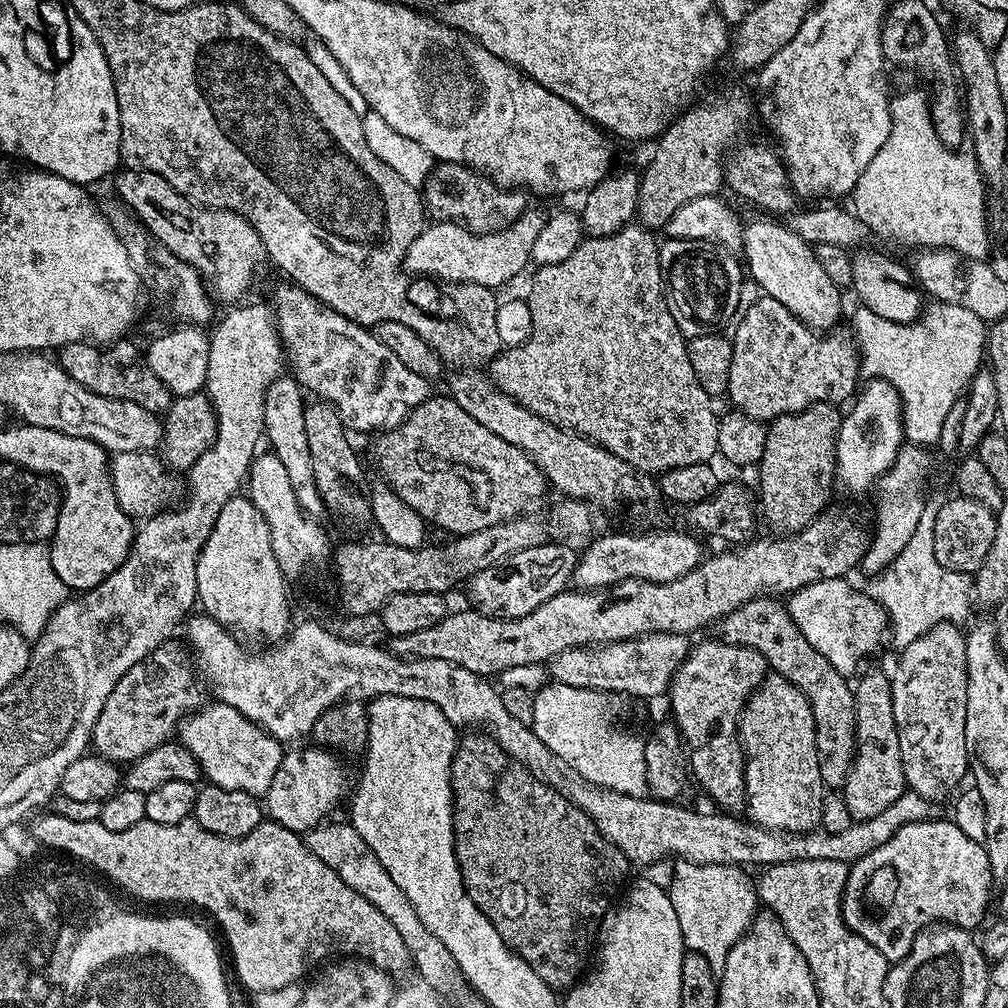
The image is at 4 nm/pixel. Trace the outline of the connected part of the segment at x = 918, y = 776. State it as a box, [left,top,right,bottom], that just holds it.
[890,623,970,802]

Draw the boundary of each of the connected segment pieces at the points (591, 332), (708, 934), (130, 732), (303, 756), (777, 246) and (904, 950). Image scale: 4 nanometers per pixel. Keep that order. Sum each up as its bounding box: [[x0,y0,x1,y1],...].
[[490,222,718,474],[667,862,758,973],[91,642,201,762],[266,747,350,834],[742,218,844,330],[842,819,994,962]]

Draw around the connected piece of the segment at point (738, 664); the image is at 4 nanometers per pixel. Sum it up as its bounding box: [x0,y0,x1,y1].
[670,638,770,814]

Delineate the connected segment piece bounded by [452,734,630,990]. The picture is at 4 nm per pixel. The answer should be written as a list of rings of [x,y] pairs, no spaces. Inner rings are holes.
[[[468,734],[468,735],[476,735],[476,736],[468,736],[468,737],[466,737],[466,738],[465,738],[465,740],[464,740],[464,737],[463,737],[463,739],[461,739],[461,740],[460,740],[460,741],[459,741],[459,744],[458,744],[458,747],[457,747],[457,750],[456,750],[456,757],[455,757],[455,758],[453,758],[453,759],[452,759],[452,817],[453,817],[453,818],[454,818],[454,842],[455,842],[455,844],[456,844],[456,857],[457,857],[457,858],[458,858],[458,866],[459,866],[459,867],[460,867],[460,873],[461,873],[461,874],[462,874],[462,882],[463,882],[463,883],[464,883],[464,885],[465,885],[465,886],[466,886],[466,894],[470,894],[470,898],[471,898],[471,899],[472,899],[472,901],[473,901],[473,902],[474,902],[474,906],[478,906],[478,910],[482,910],[482,914],[486,914],[486,918],[490,918],[490,922],[491,922],[491,923],[492,923],[492,925],[493,925],[493,926],[494,926],[494,930],[498,930],[498,934],[502,934],[502,938],[503,938],[503,939],[504,939],[504,941],[505,941],[505,942],[506,942],[506,946],[510,946],[510,947],[511,947],[511,948],[513,948],[513,949],[514,949],[514,951],[515,951],[515,952],[516,952],[516,953],[517,953],[517,954],[519,954],[519,956],[520,956],[520,957],[522,957],[522,959],[523,959],[523,960],[524,960],[524,961],[525,961],[525,962],[526,962],[526,963],[527,963],[527,964],[528,964],[528,965],[529,965],[529,966],[530,966],[530,970],[534,970],[534,974],[538,974],[538,978],[542,978],[542,982],[546,982],[546,983],[547,983],[547,984],[548,984],[548,985],[550,985],[550,986],[551,986],[551,987],[552,987],[552,988],[553,988],[553,989],[554,989],[554,990],[567,990],[567,989],[569,989],[569,988],[571,988],[571,987],[572,987],[572,985],[573,985],[573,984],[575,984],[575,983],[577,983],[577,981],[579,981],[579,980],[580,980],[580,979],[581,979],[581,976],[582,976],[582,973],[583,973],[583,972],[584,972],[584,971],[585,971],[585,968],[584,968],[584,963],[586,963],[586,962],[587,962],[587,960],[588,960],[588,955],[590,955],[590,956],[589,956],[589,960],[590,960],[590,957],[591,957],[591,956],[592,956],[592,955],[593,955],[593,952],[594,952],[594,945],[595,945],[595,944],[596,944],[596,943],[597,943],[597,940],[598,940],[598,933],[599,933],[599,930],[600,930],[600,926],[601,926],[601,923],[602,923],[602,921],[603,921],[603,919],[604,919],[604,915],[606,915],[606,913],[607,913],[607,912],[609,912],[609,910],[610,910],[610,909],[611,909],[611,908],[612,908],[612,907],[613,907],[613,904],[614,904],[614,899],[613,899],[613,900],[612,900],[612,895],[614,895],[614,894],[615,894],[615,892],[616,892],[616,891],[618,891],[618,892],[617,892],[617,893],[619,893],[619,892],[620,892],[620,891],[621,891],[621,889],[623,889],[623,888],[624,888],[624,887],[625,887],[625,884],[626,884],[626,881],[627,881],[627,880],[628,880],[628,879],[629,879],[629,876],[628,876],[628,871],[630,871],[630,865],[629,865],[629,863],[628,863],[628,859],[627,859],[627,858],[626,858],[626,857],[624,857],[624,855],[623,855],[623,854],[622,854],[622,852],[621,852],[621,851],[620,851],[620,850],[618,850],[618,849],[617,849],[617,848],[615,848],[615,847],[614,847],[614,845],[612,845],[612,843],[610,843],[610,842],[609,842],[609,840],[608,840],[608,839],[607,839],[607,838],[605,838],[605,837],[604,837],[604,836],[603,836],[603,834],[601,834],[601,832],[600,832],[600,831],[599,831],[599,830],[598,830],[598,826],[597,826],[597,825],[596,825],[596,824],[595,824],[595,823],[594,823],[594,821],[593,821],[593,820],[592,820],[592,819],[590,819],[590,817],[588,817],[588,816],[587,816],[587,815],[586,815],[586,813],[584,813],[584,812],[583,812],[583,811],[582,811],[582,809],[581,809],[581,808],[579,808],[579,807],[578,807],[578,806],[574,806],[574,805],[573,805],[573,804],[571,804],[571,802],[570,802],[570,801],[569,801],[569,800],[568,800],[568,799],[566,799],[566,798],[565,798],[565,797],[564,797],[564,796],[563,796],[563,794],[562,794],[562,793],[560,793],[560,792],[555,792],[555,790],[553,790],[553,788],[550,788],[550,787],[548,787],[548,785],[547,785],[547,784],[544,784],[544,783],[542,783],[542,782],[541,782],[541,781],[540,781],[540,780],[535,780],[535,778],[533,778],[533,777],[532,777],[532,776],[531,776],[531,774],[530,774],[530,773],[528,773],[528,771],[527,771],[527,770],[525,770],[525,768],[521,768],[521,767],[520,767],[520,765],[519,765],[519,764],[517,764],[517,763],[516,763],[516,761],[515,761],[515,760],[513,760],[513,759],[512,759],[512,757],[510,757],[510,756],[507,756],[507,754],[505,754],[505,752],[503,752],[503,750],[501,750],[501,748],[499,748],[499,747],[498,747],[498,745],[497,745],[497,744],[496,744],[496,741],[495,741],[495,740],[493,740],[493,739],[492,739],[492,737],[491,737],[491,736],[489,736],[489,735],[487,735],[487,734]]]

